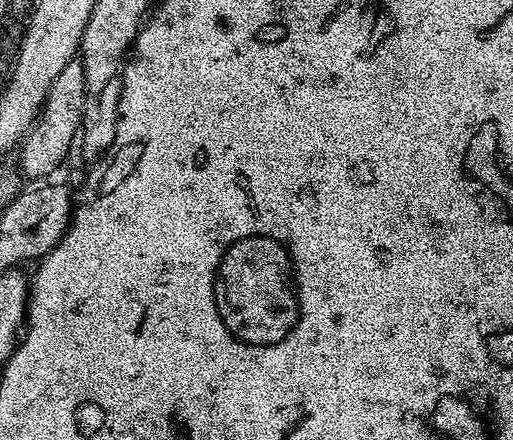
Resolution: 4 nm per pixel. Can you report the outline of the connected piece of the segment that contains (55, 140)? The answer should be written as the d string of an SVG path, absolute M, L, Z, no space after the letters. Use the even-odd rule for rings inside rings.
M74 58L71 62L67 62L67 66L63 66L63 71L51 82L51 90L47 94L41 115L33 121L33 127L29 129L20 145L22 177L30 176L33 182L37 182L42 179L40 176L52 177L49 175L61 163L66 163L72 139L79 130L80 120L83 118L85 98L84 66L80 59Z

